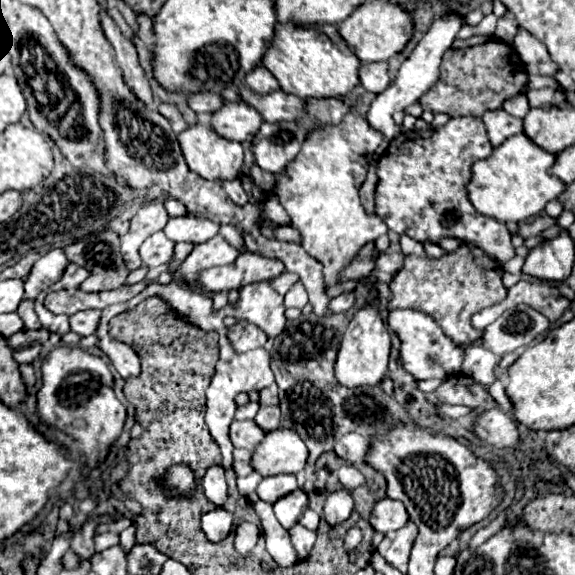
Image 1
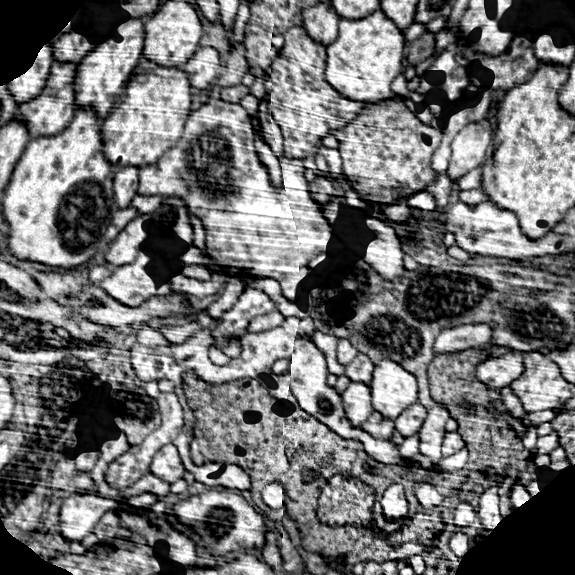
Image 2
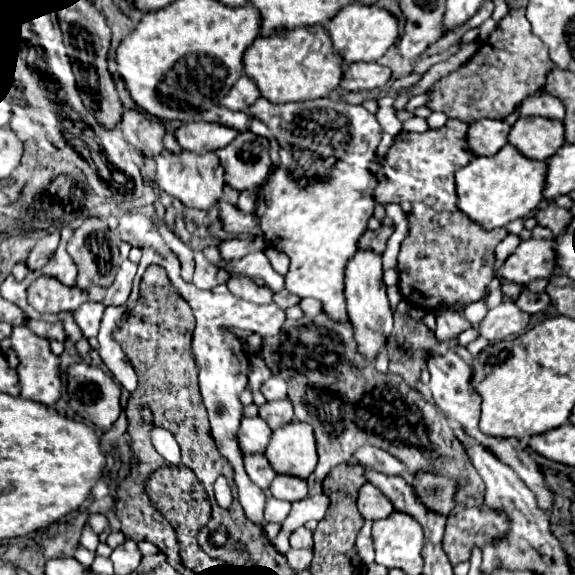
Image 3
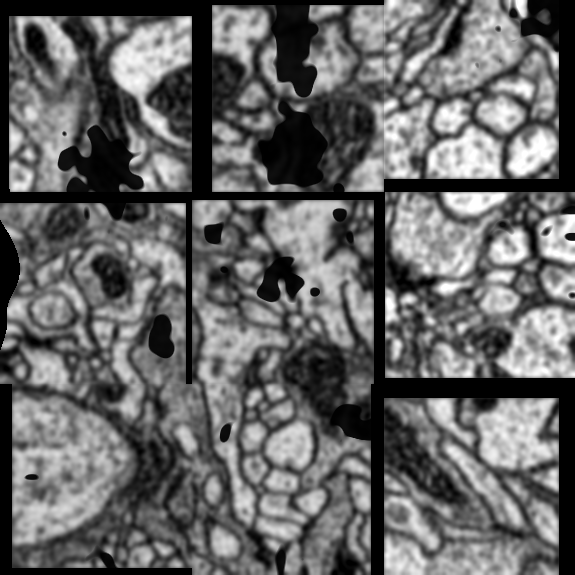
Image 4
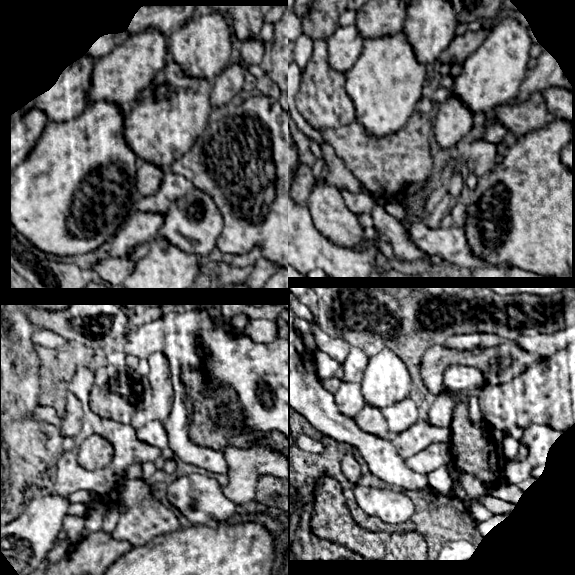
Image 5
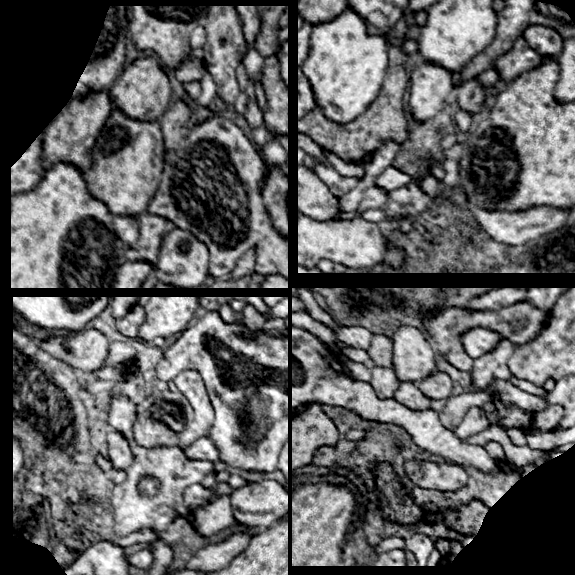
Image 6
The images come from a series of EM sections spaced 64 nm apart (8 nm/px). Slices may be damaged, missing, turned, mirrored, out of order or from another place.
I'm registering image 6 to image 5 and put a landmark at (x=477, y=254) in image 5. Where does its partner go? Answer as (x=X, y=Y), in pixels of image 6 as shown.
(x=486, y=200)

